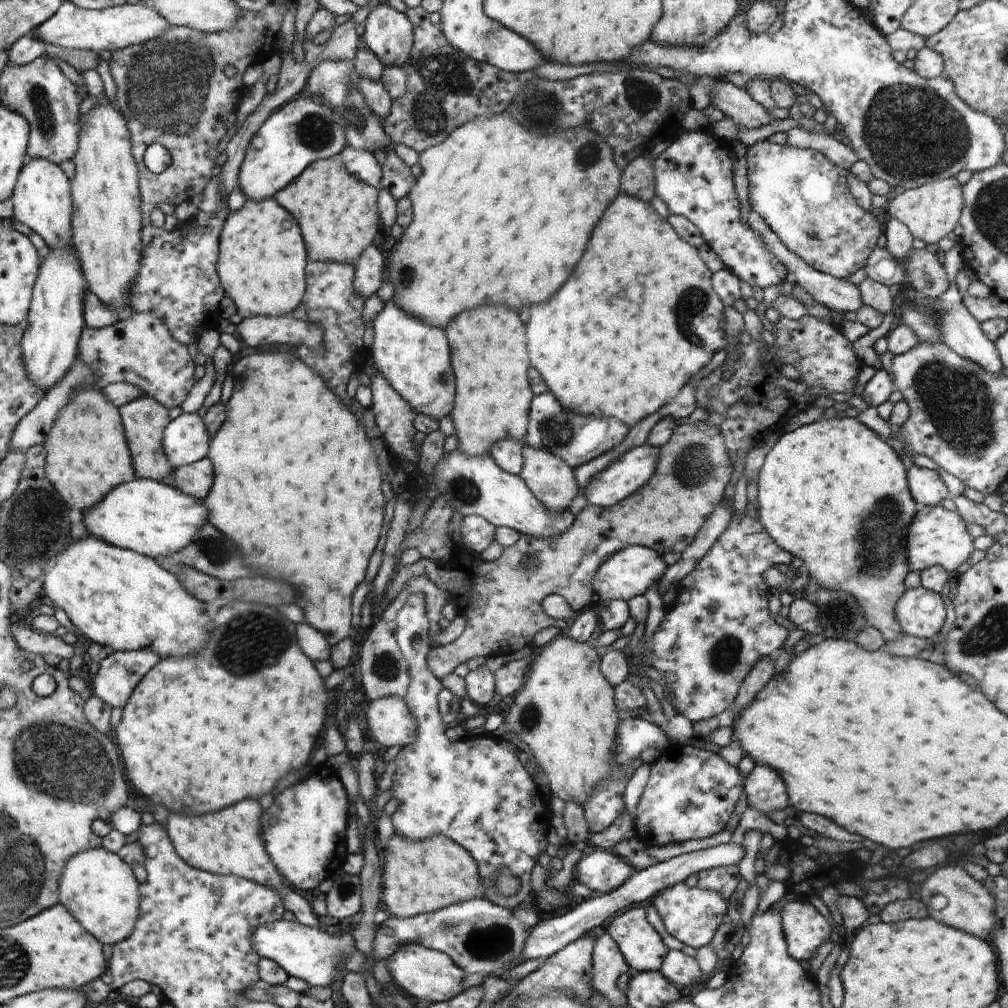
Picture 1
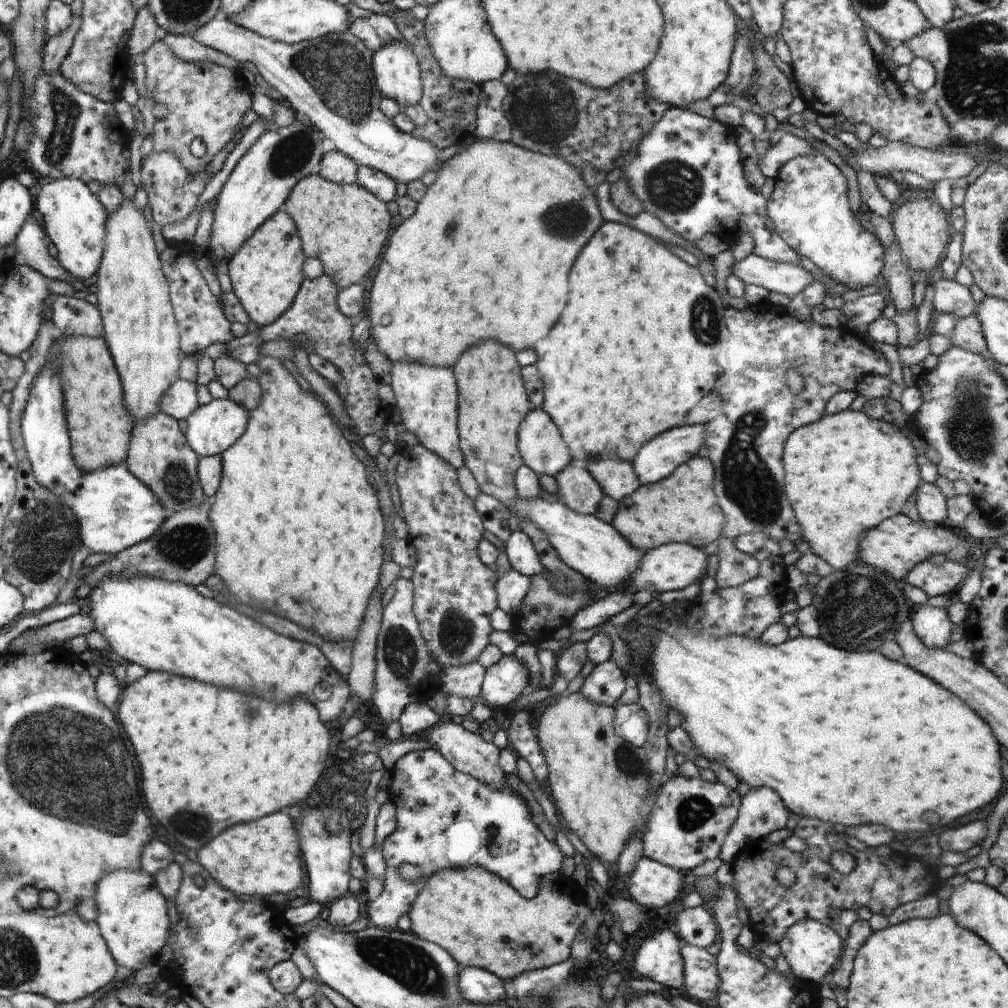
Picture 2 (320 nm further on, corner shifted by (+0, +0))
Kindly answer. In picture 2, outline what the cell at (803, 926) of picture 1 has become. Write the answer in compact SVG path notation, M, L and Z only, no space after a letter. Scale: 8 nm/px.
M800 920L792 924L784 936L780 938L778 945L780 952L788 961L790 969L796 978L800 980L818 983L821 985L822 978L837 967L842 955L843 940L831 927L816 920Z

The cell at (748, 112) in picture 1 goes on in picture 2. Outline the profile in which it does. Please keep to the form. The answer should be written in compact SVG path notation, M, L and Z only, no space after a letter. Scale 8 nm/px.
M888 141L888 144L882 148L869 147L866 150L850 150L851 157L846 158L846 164L852 167L855 171L864 170L870 172L874 176L889 176L894 170L899 172L911 171L921 176L930 183L937 183L941 180L950 179L952 181L958 178L967 177L972 170L982 160L975 156L966 154L956 154L954 150L932 151L918 146L910 146L904 142Z

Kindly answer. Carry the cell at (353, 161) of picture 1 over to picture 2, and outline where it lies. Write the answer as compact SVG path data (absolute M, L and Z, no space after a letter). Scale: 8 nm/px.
M334 150L325 154L315 172L331 182L348 185L356 183L358 167L348 156Z

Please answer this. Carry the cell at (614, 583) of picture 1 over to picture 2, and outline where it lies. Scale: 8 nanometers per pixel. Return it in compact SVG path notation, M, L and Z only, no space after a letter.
M667 543L646 551L640 558L638 570L632 574L630 583L636 590L646 590L658 595L667 591L682 590L700 580L704 572L708 572L706 563L708 555L704 550L684 543Z

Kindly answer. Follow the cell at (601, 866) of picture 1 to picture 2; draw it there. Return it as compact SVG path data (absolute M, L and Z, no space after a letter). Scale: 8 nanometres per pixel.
M643 857L624 878L630 898L648 908L660 908L682 899L684 873Z

